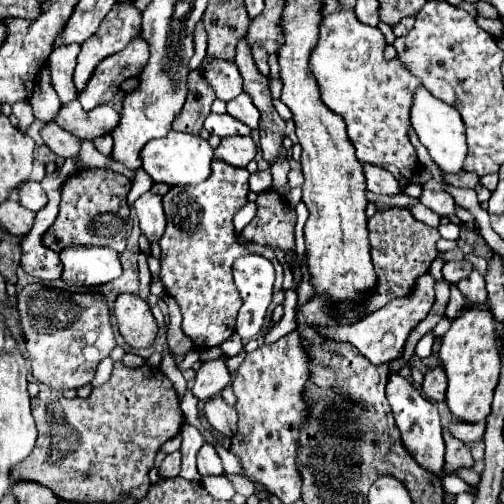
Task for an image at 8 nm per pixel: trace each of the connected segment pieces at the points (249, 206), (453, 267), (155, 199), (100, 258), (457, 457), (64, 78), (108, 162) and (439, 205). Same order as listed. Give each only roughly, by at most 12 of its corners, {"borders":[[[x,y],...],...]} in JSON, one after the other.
{"borders":[[[248,202],[234,216],[235,232],[241,232],[241,219],[256,215],[256,203]],[[468,260],[444,262],[442,276],[456,284],[472,272]],[[150,190],[134,202],[140,230],[158,242],[166,228],[162,196]],[[64,248],[62,280],[100,286],[122,274],[112,248]],[[444,432],[446,474],[472,468],[474,460],[464,442]],[[80,44],[58,46],[48,58],[60,102],[76,100]],[[90,140],[82,142],[80,158],[86,168],[110,168],[128,178],[132,170],[112,156],[100,154]],[[436,180],[422,182],[420,202],[440,216],[454,214],[454,198]]]}

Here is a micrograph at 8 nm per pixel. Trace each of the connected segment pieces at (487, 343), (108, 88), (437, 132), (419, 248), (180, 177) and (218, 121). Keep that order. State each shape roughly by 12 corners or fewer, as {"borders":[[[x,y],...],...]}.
{"borders":[[[468,304],[442,338],[446,404],[482,422],[500,374],[492,312]],[[138,36],[104,58],[84,94],[84,110],[110,102],[120,82],[148,62],[148,44]],[[416,88],[410,124],[432,160],[462,170],[460,114]],[[402,208],[368,222],[378,284],[366,314],[406,296],[440,234]],[[170,130],[140,150],[154,182],[210,176],[208,140]],[[214,114],[204,128],[220,138],[248,136],[250,128],[230,114]]]}

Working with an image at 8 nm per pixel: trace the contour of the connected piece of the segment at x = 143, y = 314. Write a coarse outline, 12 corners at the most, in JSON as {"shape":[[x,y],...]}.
{"shape":[[120,294],[114,316],[124,342],[148,348],[158,324],[144,300]]}

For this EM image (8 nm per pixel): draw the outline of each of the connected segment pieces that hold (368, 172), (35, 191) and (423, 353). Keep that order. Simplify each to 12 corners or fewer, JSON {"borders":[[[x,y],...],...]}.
{"borders":[[[364,164],[368,190],[400,194],[398,180],[380,166]],[[26,180],[18,188],[20,206],[38,212],[48,198],[40,182]],[[432,332],[418,342],[416,356],[428,358],[432,352]]]}

